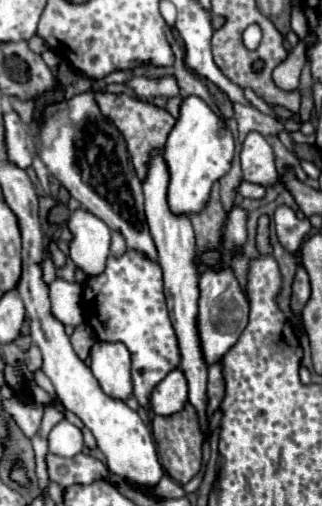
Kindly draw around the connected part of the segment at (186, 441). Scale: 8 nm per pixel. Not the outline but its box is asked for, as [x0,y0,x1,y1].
[152,402,202,480]

